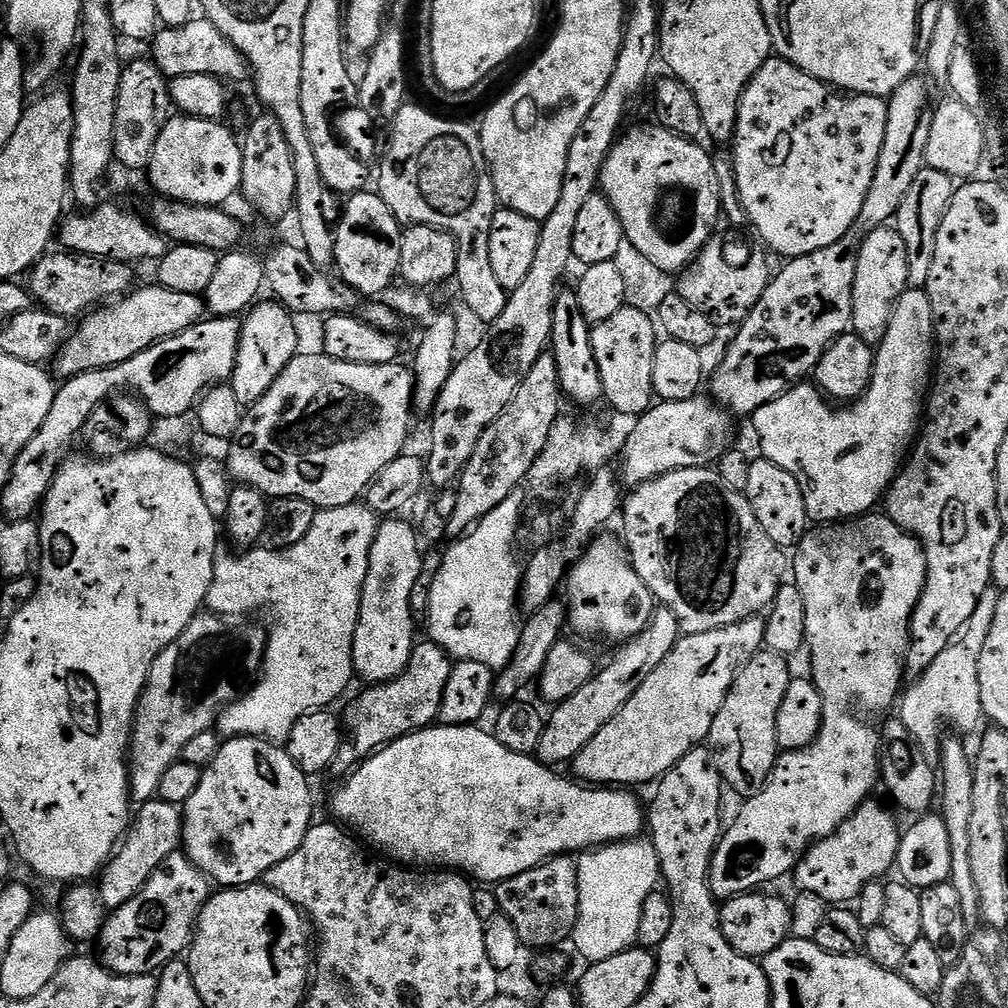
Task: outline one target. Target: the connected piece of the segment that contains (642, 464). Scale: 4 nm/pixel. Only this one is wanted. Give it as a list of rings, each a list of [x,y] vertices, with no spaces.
[[[697,394],[685,400],[653,403],[640,417],[634,434],[626,442],[622,453],[623,483],[635,486],[674,470],[715,465],[720,455],[733,447],[732,423],[733,417],[715,400],[704,394]]]

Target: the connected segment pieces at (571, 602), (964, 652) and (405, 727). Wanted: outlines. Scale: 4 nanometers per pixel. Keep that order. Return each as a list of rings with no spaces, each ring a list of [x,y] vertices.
[[[608,535],[597,536],[584,549],[578,561],[580,580],[567,581],[567,623],[580,636],[605,636],[608,640],[627,642],[651,622],[654,604],[647,592],[646,582],[642,582],[632,571],[627,547]]]
[[[988,587],[978,598],[978,606],[974,614],[966,622],[960,635],[930,662],[925,672],[919,673],[912,685],[903,689],[898,700],[898,719],[906,730],[915,738],[920,749],[928,755],[929,760],[940,759],[940,741],[946,735],[944,727],[953,724],[961,733],[968,732],[979,720],[982,720],[982,698],[978,694],[978,658],[982,654],[982,646],[990,634],[990,625],[994,623],[994,610],[998,610],[1001,593],[995,587]]]
[[[431,638],[417,643],[412,649],[412,657],[408,668],[402,674],[386,684],[373,684],[365,687],[365,692],[357,700],[352,700],[342,712],[342,739],[340,749],[336,755],[335,771],[351,773],[357,764],[368,759],[373,752],[384,747],[385,744],[393,744],[398,738],[408,736],[411,732],[419,732],[421,728],[427,728],[437,723],[442,706],[442,694],[446,694],[446,682],[450,682],[450,670],[453,666],[453,659],[445,652],[442,646],[438,646]]]

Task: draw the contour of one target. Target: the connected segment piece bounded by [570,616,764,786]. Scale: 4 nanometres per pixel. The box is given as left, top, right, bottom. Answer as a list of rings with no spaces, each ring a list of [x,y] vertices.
[[[760,616],[702,634],[681,635],[654,674],[634,690],[634,698],[570,762],[571,775],[588,786],[651,785],[659,781],[692,748],[707,741],[736,675],[763,648],[764,620]]]

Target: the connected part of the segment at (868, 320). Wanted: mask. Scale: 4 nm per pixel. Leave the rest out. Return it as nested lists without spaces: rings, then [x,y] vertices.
[[[885,226],[874,230],[874,234],[862,242],[862,250],[858,254],[858,270],[854,270],[851,331],[862,338],[862,342],[880,345],[890,326],[892,312],[907,288],[906,242],[902,242],[895,227]]]

